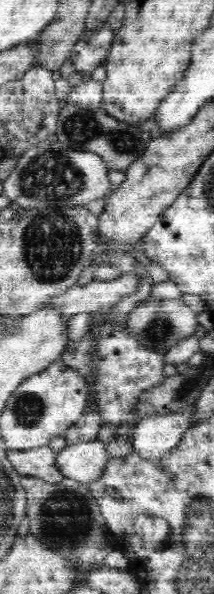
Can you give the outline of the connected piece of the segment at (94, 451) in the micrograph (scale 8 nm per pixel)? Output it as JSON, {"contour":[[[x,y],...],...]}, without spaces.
{"contour":[[[95,439],[65,447],[58,453],[55,463],[65,478],[89,483],[101,477],[109,460],[107,445]]]}

